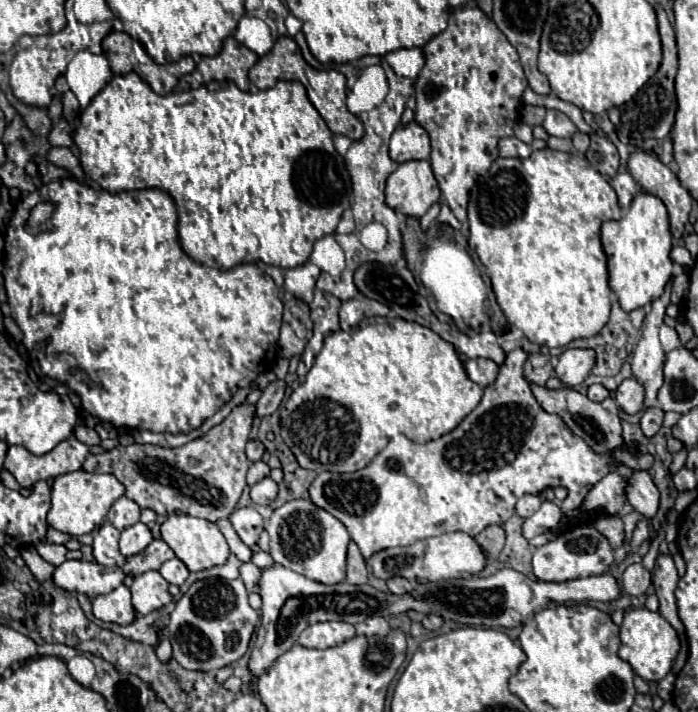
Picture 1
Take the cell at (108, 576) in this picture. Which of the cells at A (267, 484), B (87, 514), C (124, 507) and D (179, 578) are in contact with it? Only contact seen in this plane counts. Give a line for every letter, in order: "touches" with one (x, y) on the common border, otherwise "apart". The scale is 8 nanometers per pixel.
A: apart
B: apart
C: apart
D: apart

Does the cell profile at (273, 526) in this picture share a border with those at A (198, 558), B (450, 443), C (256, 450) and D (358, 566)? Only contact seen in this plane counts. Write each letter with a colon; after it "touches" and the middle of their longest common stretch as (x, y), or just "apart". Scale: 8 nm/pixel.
A: apart
B: touches (333, 515)
C: apart
D: touches (345, 560)

